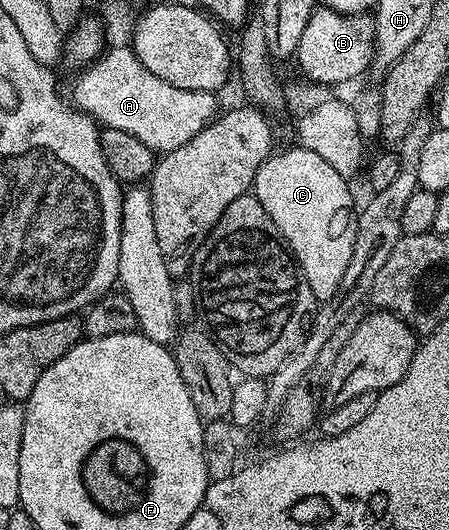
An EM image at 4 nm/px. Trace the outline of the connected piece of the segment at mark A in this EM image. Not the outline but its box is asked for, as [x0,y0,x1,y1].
[72,44,218,155]

